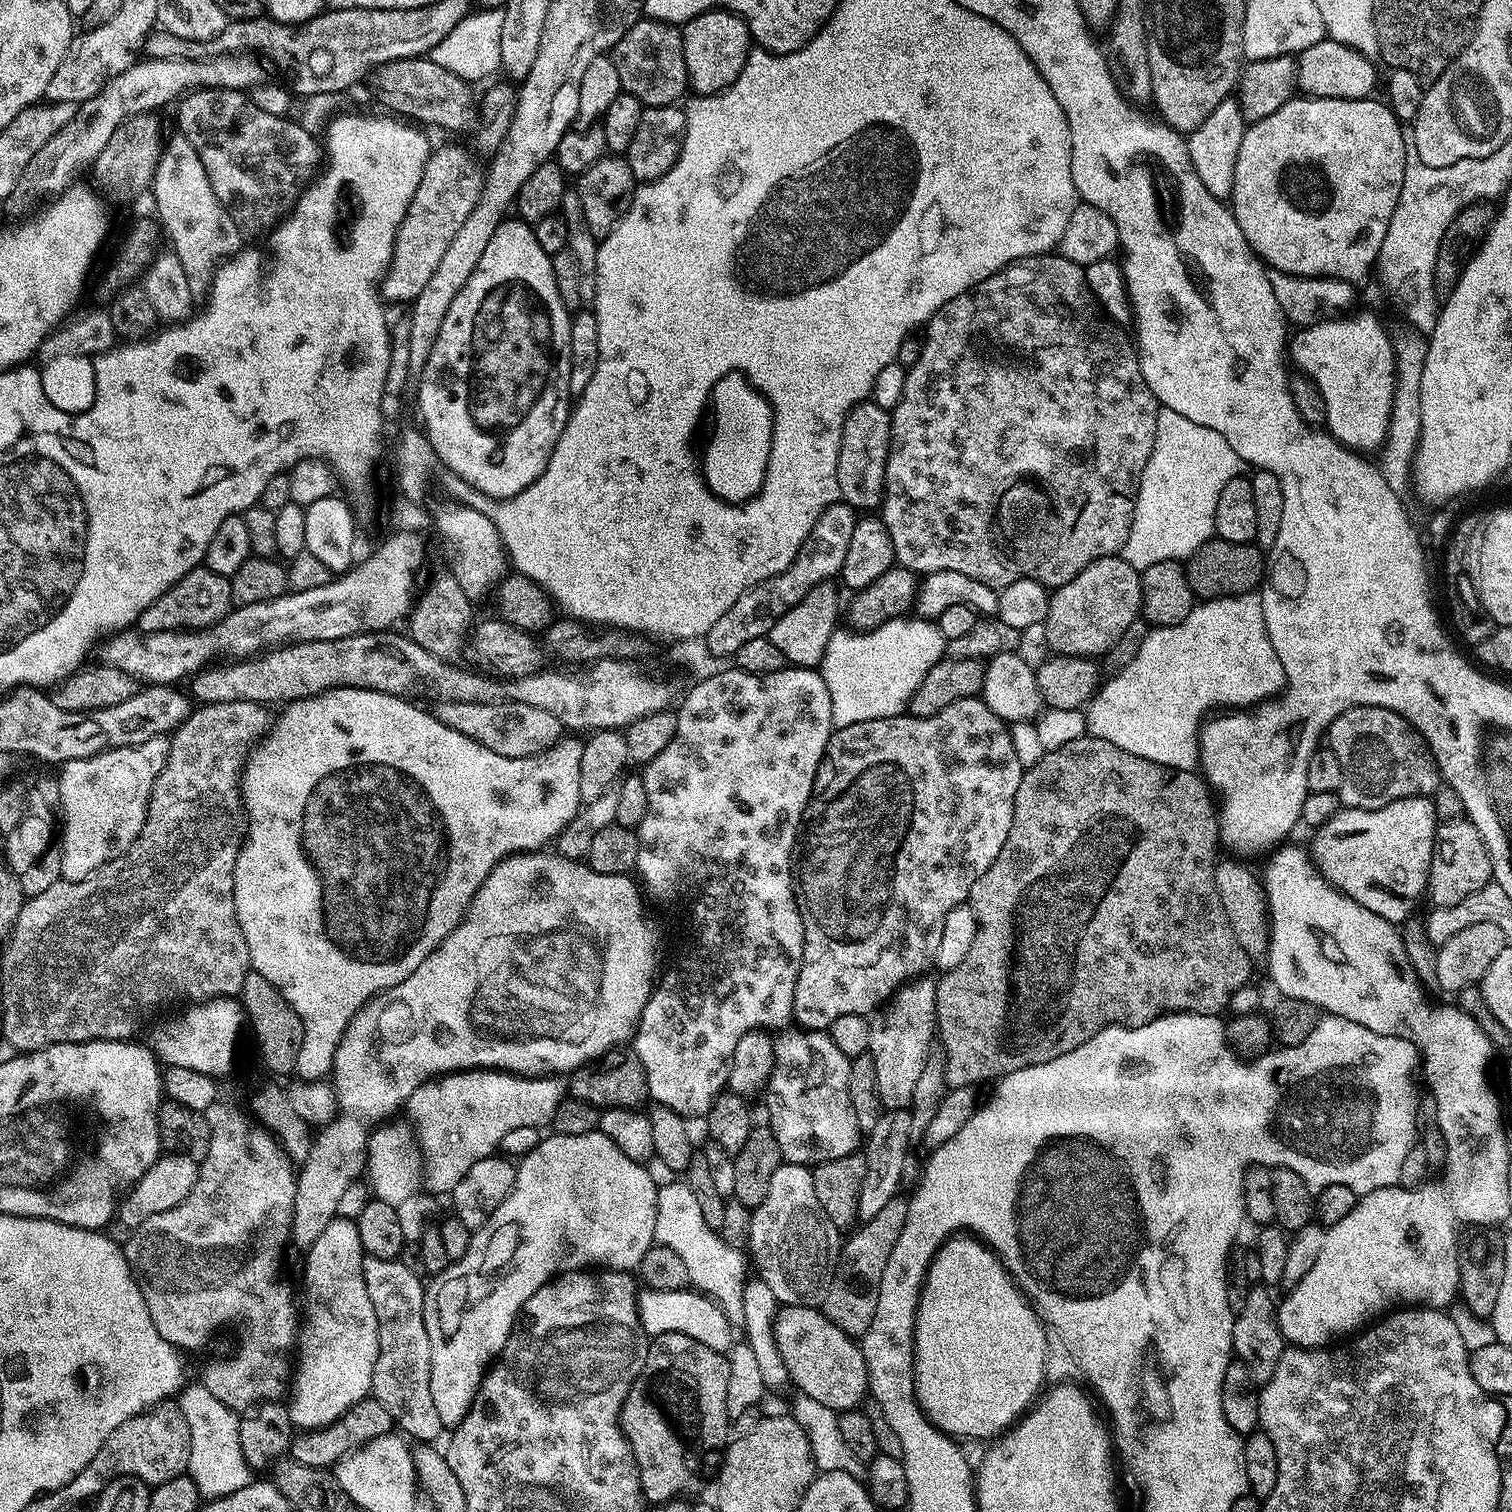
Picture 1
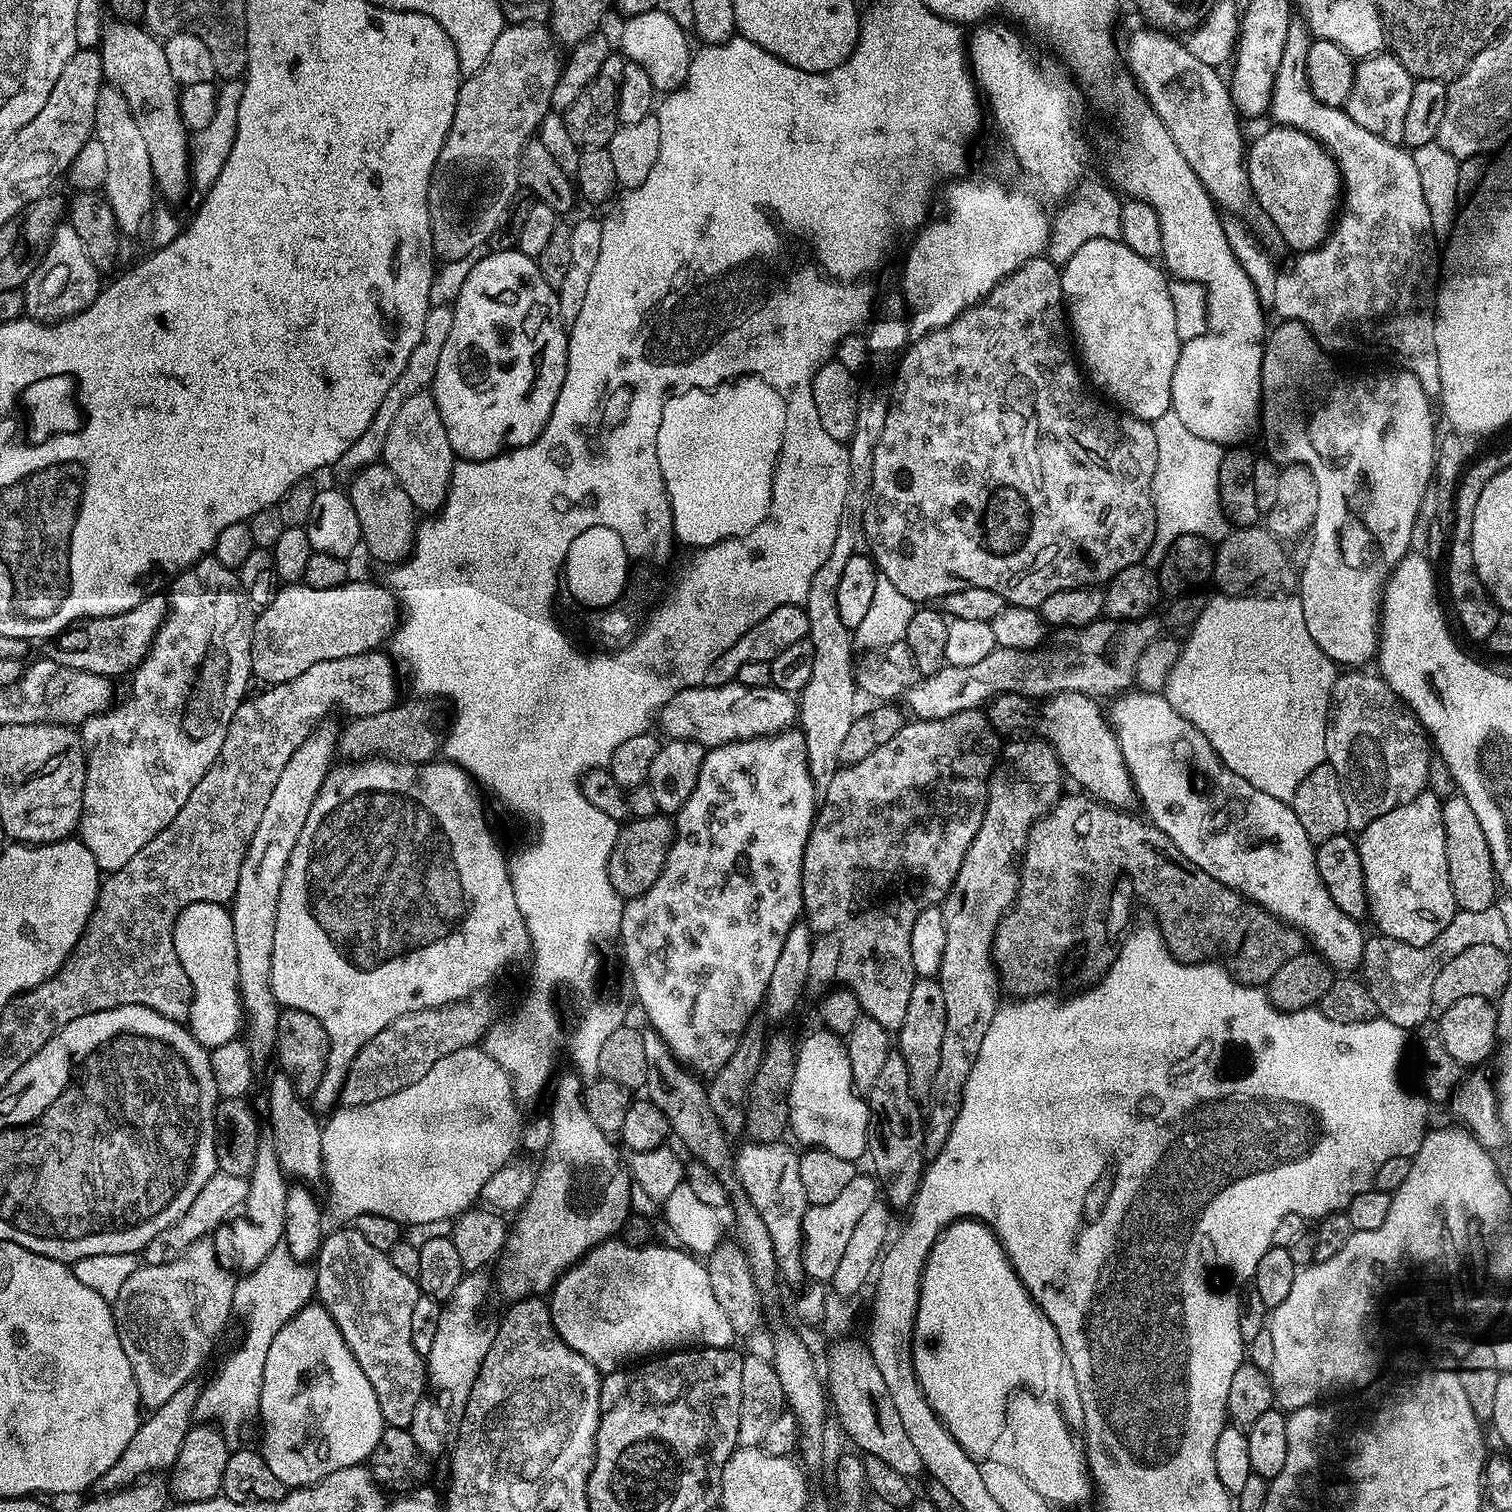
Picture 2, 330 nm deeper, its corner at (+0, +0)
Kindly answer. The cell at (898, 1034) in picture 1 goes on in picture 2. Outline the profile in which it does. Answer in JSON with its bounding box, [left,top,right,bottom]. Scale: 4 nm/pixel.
[866,1051,926,1209]

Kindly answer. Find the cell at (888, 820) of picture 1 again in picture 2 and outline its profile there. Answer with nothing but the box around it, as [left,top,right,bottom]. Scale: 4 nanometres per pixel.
[800,710,997,1030]

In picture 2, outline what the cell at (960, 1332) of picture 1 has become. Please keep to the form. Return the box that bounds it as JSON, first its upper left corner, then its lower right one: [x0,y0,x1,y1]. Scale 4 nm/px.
[912,1218,1066,1462]

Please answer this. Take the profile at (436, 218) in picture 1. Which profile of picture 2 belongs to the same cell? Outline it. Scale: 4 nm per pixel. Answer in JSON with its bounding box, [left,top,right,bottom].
[428,24,562,261]

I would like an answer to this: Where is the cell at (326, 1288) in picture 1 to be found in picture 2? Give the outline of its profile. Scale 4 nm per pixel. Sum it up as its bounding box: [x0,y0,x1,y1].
[258,1302,386,1490]

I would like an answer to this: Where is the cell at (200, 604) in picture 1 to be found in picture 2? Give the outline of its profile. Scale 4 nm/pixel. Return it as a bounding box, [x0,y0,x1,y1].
[47,594,168,677]

